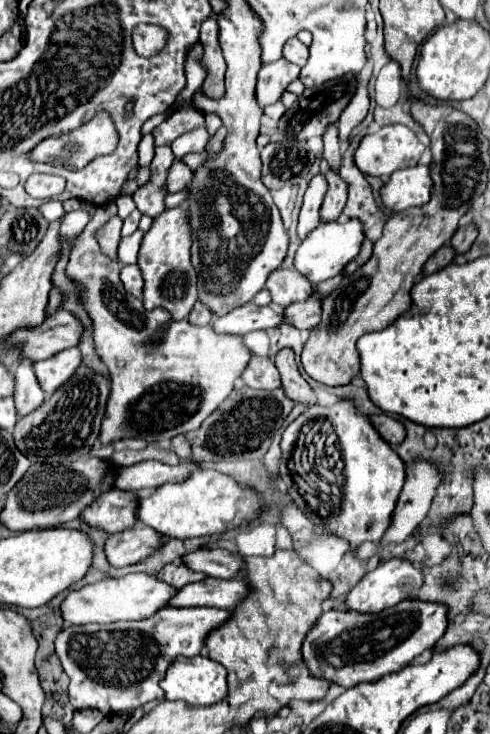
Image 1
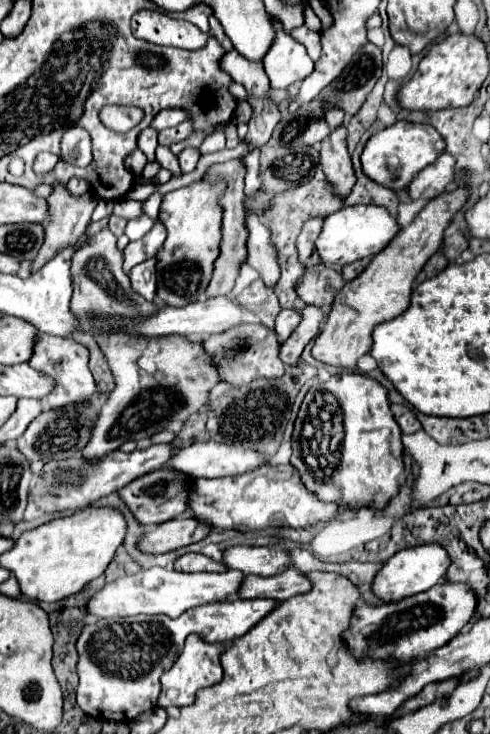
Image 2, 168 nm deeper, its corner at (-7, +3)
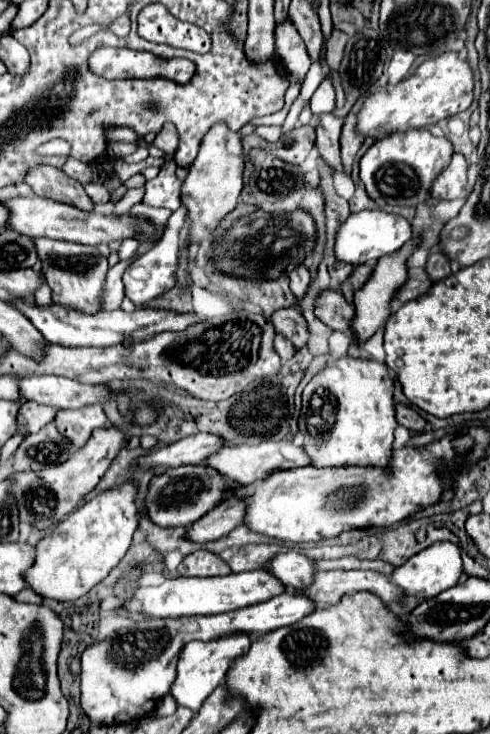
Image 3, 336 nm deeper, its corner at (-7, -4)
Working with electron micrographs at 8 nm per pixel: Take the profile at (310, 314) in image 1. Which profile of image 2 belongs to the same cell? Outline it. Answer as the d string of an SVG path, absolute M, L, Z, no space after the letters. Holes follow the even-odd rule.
M281 310L279 312L279 316L275 320L275 332L277 332L279 342L285 342L291 336L297 322L299 322L299 312L297 310Z

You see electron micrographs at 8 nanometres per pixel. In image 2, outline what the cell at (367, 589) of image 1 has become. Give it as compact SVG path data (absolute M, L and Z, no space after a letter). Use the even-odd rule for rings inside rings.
M421 544L421 546L399 550L377 572L377 576L373 580L373 592L383 602L399 602L407 596L425 592L431 586L435 586L445 576L449 564L451 564L451 558L441 544Z

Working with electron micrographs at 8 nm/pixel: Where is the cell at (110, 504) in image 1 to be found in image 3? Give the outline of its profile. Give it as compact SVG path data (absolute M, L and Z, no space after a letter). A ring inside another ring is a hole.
M181 465L167 469L167 473L159 473L151 479L151 489L143 501L147 509L147 517L155 521L159 527L187 527L197 521L201 515L211 511L225 497L227 479L217 471L201 465Z

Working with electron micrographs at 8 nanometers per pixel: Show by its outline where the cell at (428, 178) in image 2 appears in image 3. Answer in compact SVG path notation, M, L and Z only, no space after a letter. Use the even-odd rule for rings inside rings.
M453 153L453 159L447 169L433 181L431 197L433 199L459 199L465 197L465 183L467 183L467 161L463 155Z

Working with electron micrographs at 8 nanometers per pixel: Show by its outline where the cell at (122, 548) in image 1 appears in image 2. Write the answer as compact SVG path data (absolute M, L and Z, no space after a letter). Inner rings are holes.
M181 516L159 524L155 530L149 530L139 542L139 550L147 550L149 554L163 554L177 550L181 546L203 540L211 532L211 526L199 518Z

